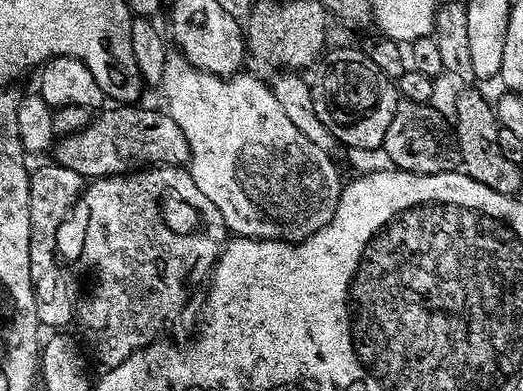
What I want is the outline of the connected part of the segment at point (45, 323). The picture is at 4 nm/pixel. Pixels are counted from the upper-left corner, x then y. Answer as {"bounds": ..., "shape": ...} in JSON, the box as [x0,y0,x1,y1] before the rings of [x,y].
{"bounds":[29,161,85,329],"shape":[[[48,161],[44,167],[30,172],[29,181],[29,277],[33,285],[33,301],[37,303],[37,317],[44,328],[63,329],[75,317],[76,300],[71,299],[71,287],[63,276],[63,267],[55,260],[55,238],[59,226],[67,219],[71,206],[80,202],[85,191],[81,173],[65,169],[60,163]]]}

